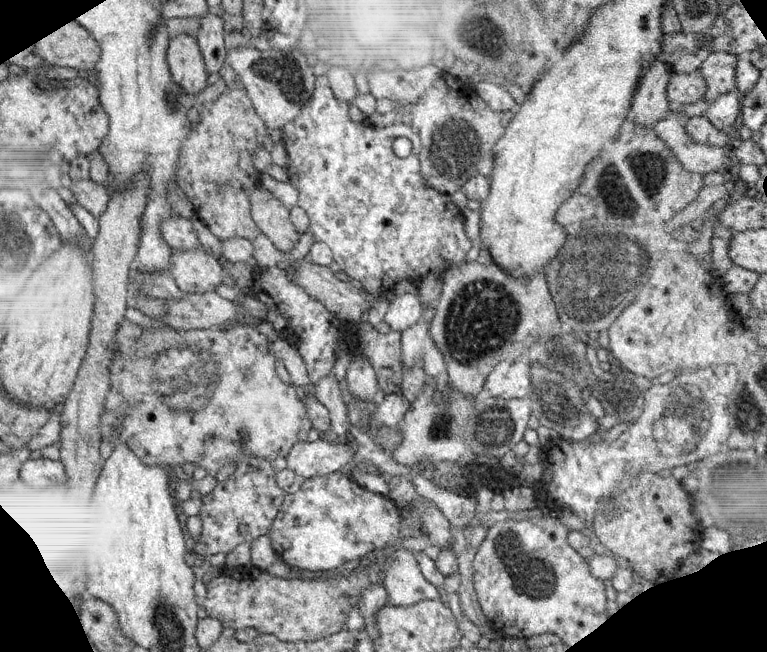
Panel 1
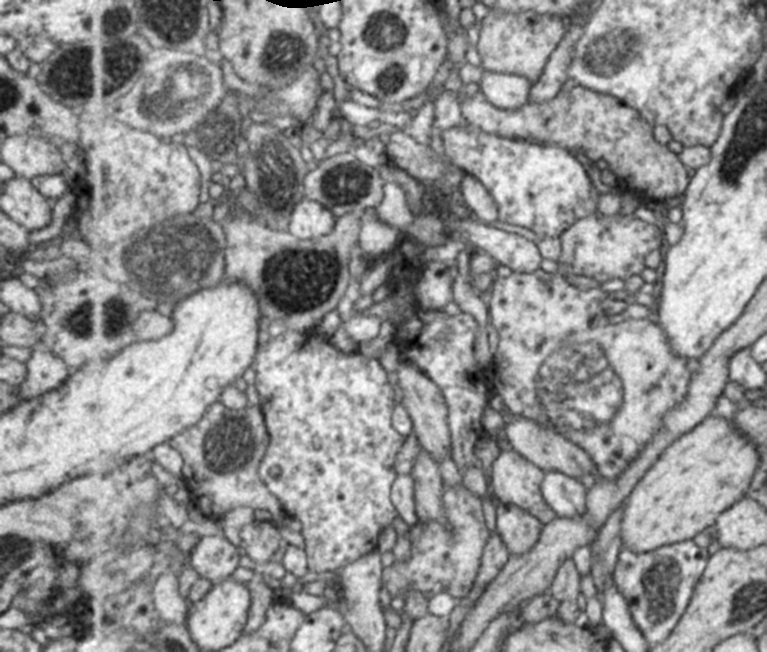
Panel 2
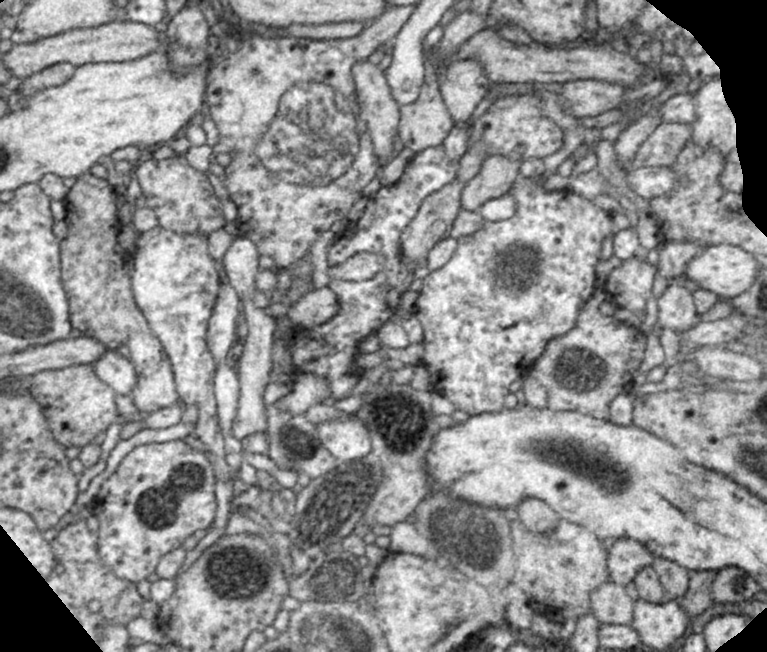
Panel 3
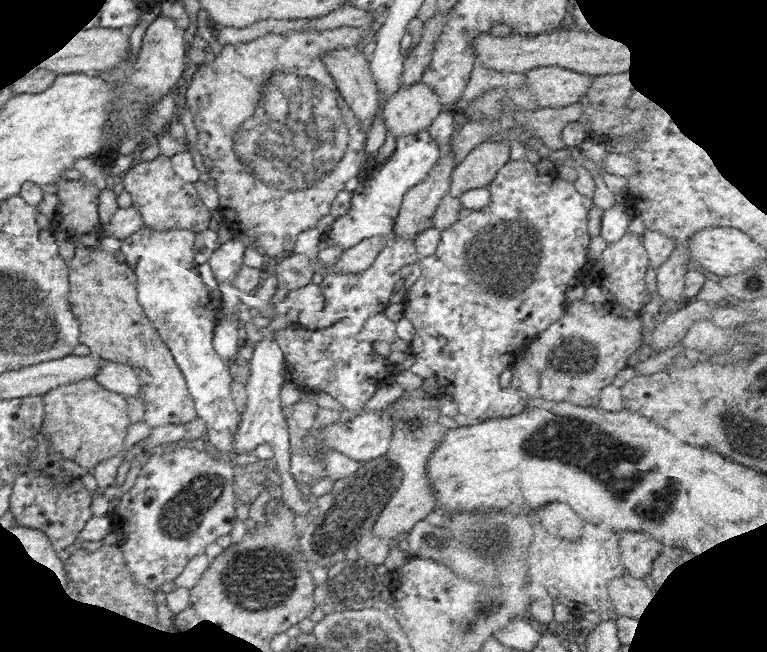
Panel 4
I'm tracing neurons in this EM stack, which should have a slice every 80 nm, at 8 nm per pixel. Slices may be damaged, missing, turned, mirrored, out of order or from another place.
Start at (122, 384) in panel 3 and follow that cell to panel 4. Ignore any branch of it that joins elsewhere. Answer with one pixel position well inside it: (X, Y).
(120, 377)

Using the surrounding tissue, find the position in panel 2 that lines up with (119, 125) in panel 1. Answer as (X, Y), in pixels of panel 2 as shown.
(505, 635)

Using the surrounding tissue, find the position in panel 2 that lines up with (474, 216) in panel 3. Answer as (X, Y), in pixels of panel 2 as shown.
(412, 466)

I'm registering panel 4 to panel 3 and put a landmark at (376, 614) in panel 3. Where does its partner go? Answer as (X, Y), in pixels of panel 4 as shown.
(398, 618)

